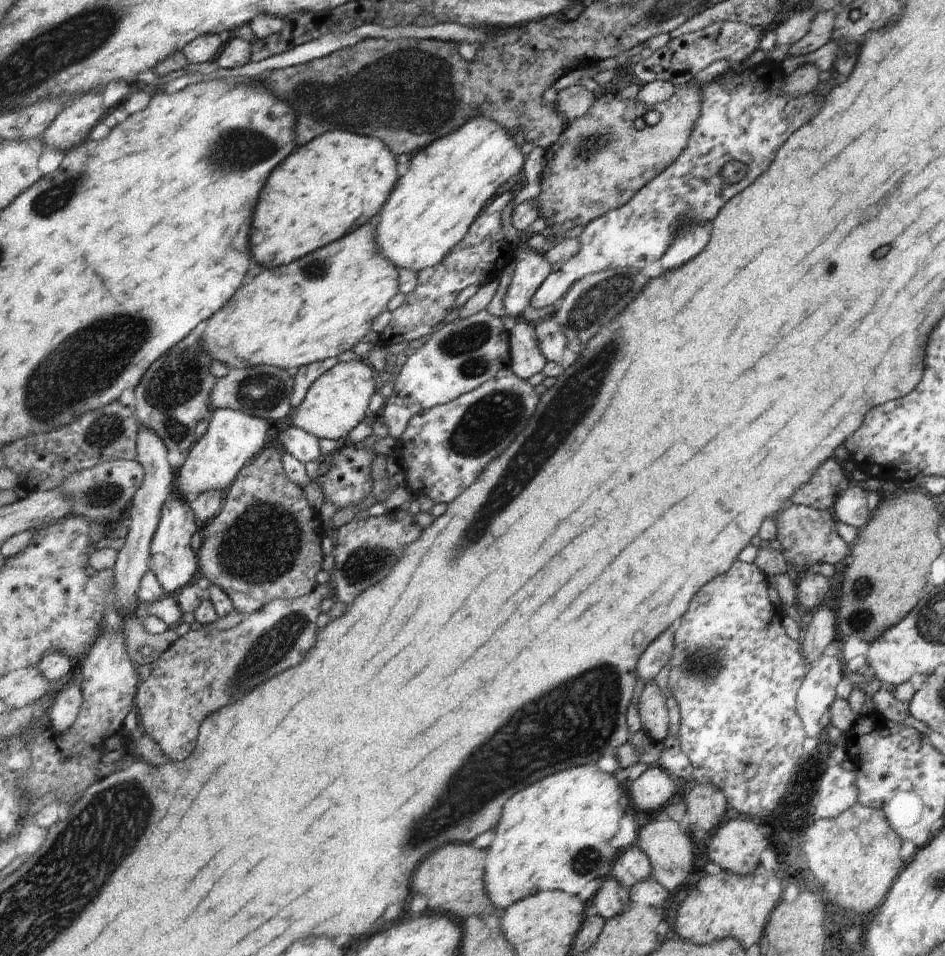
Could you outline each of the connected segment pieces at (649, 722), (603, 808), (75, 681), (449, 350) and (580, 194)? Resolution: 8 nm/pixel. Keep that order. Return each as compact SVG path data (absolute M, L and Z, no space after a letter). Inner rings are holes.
M655 680L644 686L637 702L642 730L653 740L662 742L669 736L669 710L667 700Z
M589 763L553 774L517 792L517 796L513 796L513 800L505 804L501 824L495 832L495 840L487 848L489 854L484 876L488 895L501 913L512 904L538 892L560 890L575 895L591 880L604 880L611 876L616 857L621 852L611 846L611 840L619 832L621 818L627 815L626 806L621 804L622 787L623 783L603 772L598 763Z
M74 670L69 674L64 687L54 698L48 714L51 718L51 724L57 733L64 733L69 730L78 719L85 700L84 692L82 691L83 681L83 670Z
M485 309L476 312L469 318L455 320L443 326L423 346L406 358L402 366L394 371L395 384L392 394L385 398L382 414L389 435L399 440L415 415L457 400L460 396L470 393L488 380L495 378L500 370L509 369L511 364L510 352L510 330L505 328L503 320L492 316Z
M696 84L678 87L667 102L654 107L643 104L637 98L619 100L611 93L598 95L592 111L567 122L559 142L545 150L541 193L537 198L541 217L550 227L559 226L565 220L571 220L573 226L588 225L592 220L624 207L644 186L665 172L683 154L702 111L703 92ZM651 109L661 114L661 120L656 125L645 126L642 118Z

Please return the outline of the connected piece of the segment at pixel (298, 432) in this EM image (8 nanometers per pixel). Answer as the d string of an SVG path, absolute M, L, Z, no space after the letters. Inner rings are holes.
M292 425L278 435L276 442L284 451L289 452L303 464L311 460L319 463L328 459L328 456L321 454L321 446L319 446L321 440L319 439L313 433Z

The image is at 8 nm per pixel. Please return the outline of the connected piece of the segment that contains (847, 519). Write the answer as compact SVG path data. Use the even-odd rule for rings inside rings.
M850 480L844 490L833 499L831 514L836 520L859 530L870 517L867 510L867 486Z

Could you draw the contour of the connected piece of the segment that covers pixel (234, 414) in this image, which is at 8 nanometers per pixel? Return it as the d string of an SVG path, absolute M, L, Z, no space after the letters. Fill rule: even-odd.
M230 408L213 410L207 431L187 452L185 462L177 469L175 491L185 500L189 494L198 497L207 491L227 491L236 482L241 469L268 447L270 423L266 418L247 411Z

